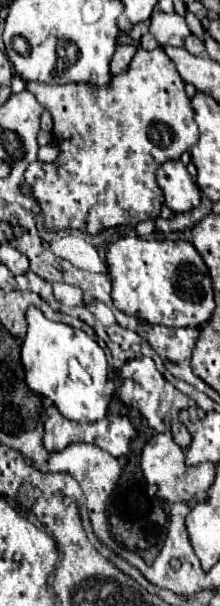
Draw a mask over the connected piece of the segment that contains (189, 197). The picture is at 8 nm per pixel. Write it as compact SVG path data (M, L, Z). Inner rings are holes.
M166 160L160 164L156 182L164 194L164 204L172 212L188 212L200 204L200 190L180 160Z

